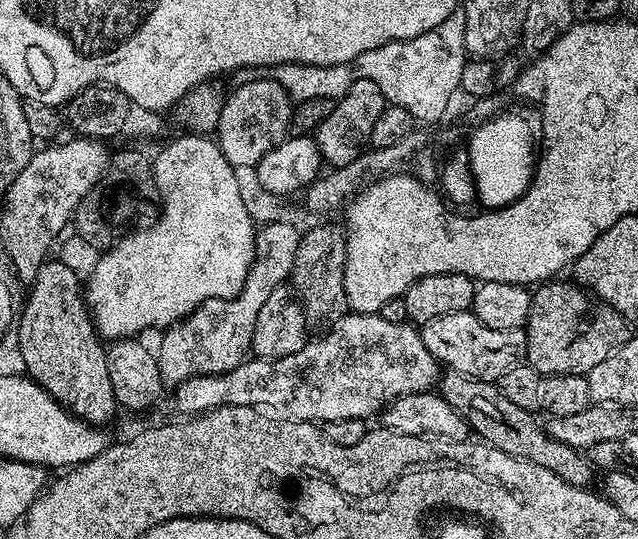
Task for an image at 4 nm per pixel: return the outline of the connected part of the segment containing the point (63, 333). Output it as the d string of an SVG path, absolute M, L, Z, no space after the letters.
M47 259L38 268L38 273L34 275L32 283L29 285L30 297L25 297L24 303L20 308L20 315L16 320L16 332L18 328L18 352L22 355L22 364L25 375L30 379L35 380L40 387L56 402L60 402L63 408L68 409L73 416L81 416L83 420L95 426L106 426L110 419L113 418L114 412L119 411L118 403L116 402L116 394L112 390L112 378L108 378L108 362L106 361L106 348L103 341L100 339L98 329L94 327L94 321L90 314L90 309L84 299L84 284L78 276L65 264L62 260Z

